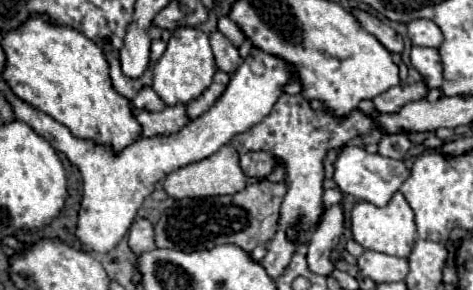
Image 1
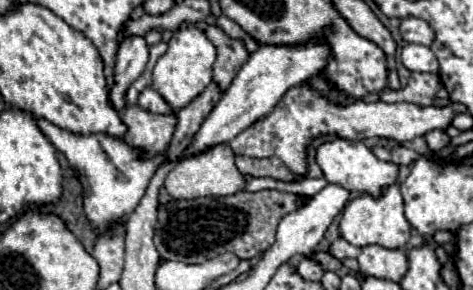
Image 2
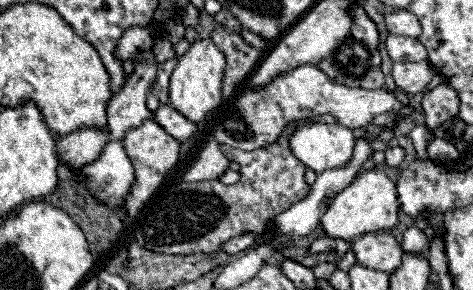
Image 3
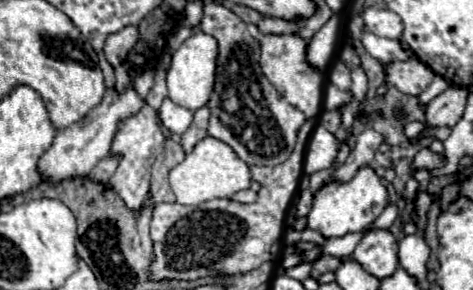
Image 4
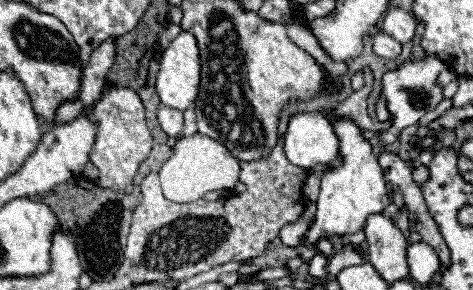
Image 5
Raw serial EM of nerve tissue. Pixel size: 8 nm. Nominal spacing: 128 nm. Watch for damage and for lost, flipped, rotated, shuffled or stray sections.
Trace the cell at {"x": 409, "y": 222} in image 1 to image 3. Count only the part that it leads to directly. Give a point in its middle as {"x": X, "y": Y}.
{"x": 371, "y": 204}

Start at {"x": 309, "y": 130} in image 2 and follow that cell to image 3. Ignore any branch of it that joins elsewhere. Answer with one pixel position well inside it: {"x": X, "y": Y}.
{"x": 244, "y": 120}

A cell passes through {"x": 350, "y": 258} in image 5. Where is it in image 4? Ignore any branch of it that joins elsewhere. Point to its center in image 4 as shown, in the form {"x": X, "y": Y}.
{"x": 321, "y": 266}

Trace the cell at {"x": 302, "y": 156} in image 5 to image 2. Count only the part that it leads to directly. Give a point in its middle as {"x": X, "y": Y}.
{"x": 350, "y": 164}

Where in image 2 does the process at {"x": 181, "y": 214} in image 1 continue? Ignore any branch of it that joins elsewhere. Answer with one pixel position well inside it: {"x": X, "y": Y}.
{"x": 190, "y": 231}

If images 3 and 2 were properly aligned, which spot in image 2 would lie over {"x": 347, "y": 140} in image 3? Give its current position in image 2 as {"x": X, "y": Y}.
{"x": 356, "y": 149}

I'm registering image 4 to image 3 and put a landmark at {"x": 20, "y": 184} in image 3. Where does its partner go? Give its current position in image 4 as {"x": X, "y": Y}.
{"x": 22, "y": 181}

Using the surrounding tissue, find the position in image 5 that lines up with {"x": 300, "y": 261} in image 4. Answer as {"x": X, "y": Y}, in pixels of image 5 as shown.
{"x": 315, "y": 264}

